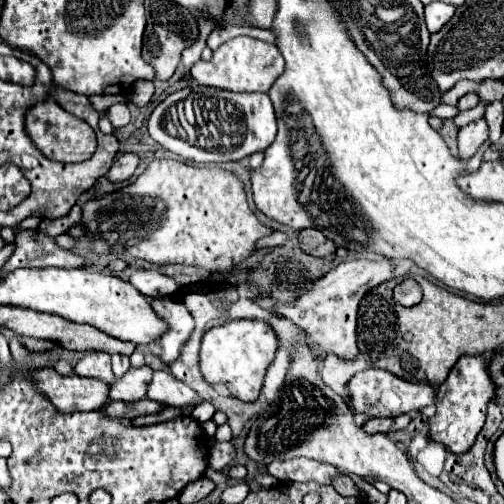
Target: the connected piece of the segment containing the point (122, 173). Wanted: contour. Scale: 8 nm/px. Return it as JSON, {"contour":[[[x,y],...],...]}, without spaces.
{"contour":[[[124,153],[124,155],[118,157],[118,161],[114,161],[114,165],[112,165],[112,169],[108,171],[106,179],[108,179],[110,183],[126,181],[126,179],[130,179],[130,177],[134,175],[136,167],[138,167],[138,155],[134,155],[134,153]]]}

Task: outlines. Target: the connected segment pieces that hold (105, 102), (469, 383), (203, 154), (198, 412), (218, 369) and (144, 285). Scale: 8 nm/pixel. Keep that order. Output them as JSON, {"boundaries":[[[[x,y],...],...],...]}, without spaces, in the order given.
{"boundaries":[[[[104,95],[104,97],[90,97],[92,105],[100,111],[100,113],[106,113],[114,103],[130,103],[130,97],[124,97],[124,95]]],[[[490,353],[460,359],[448,373],[446,381],[436,389],[438,413],[428,421],[428,439],[442,443],[452,453],[466,453],[474,445],[476,435],[486,423],[486,407],[494,395],[494,383],[488,375],[488,359]]],[[[200,85],[200,147],[168,135],[164,125],[148,125],[150,137],[164,149],[180,155],[186,161],[224,163],[240,161],[256,151],[264,151],[276,137],[276,115],[266,93],[232,93]]],[[[204,401],[202,404],[196,406],[191,413],[192,418],[196,419],[199,423],[204,423],[212,419],[216,409],[209,401]]],[[[234,319],[210,329],[202,337],[200,369],[208,383],[224,383],[228,391],[242,401],[256,401],[264,383],[266,369],[274,361],[278,337],[270,323],[258,319]]],[[[138,269],[132,277],[130,283],[146,297],[156,297],[156,295],[172,295],[176,293],[182,285],[178,281],[174,281],[172,277],[154,271],[154,269]]]]}

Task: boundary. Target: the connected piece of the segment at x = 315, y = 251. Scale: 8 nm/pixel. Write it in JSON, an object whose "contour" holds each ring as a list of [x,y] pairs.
{"contour":[[[302,229],[298,233],[298,243],[304,253],[314,257],[326,257],[336,251],[336,245],[316,229]]]}

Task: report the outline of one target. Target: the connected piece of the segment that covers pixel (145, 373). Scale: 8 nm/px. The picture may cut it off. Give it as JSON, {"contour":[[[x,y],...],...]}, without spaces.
{"contour":[[[146,365],[142,369],[130,369],[124,377],[120,377],[114,385],[110,385],[108,397],[114,401],[132,403],[136,399],[146,399],[148,385],[152,381],[152,369]]]}

